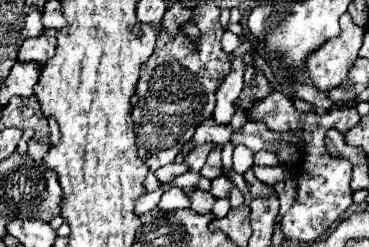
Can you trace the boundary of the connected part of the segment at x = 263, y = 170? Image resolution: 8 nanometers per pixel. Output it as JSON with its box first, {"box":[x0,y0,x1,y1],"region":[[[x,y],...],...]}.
{"box":[252,165,286,185],"region":[[[254,165],[252,170],[258,180],[275,185],[278,181],[281,181],[284,178],[284,171],[286,170],[286,167],[265,167]]]}

